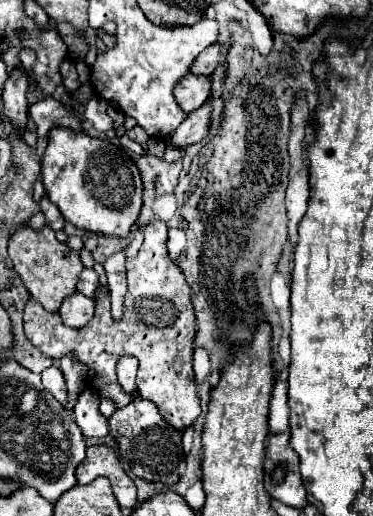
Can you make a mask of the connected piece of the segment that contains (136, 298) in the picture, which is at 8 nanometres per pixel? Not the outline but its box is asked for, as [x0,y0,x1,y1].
[25,221,201,431]

